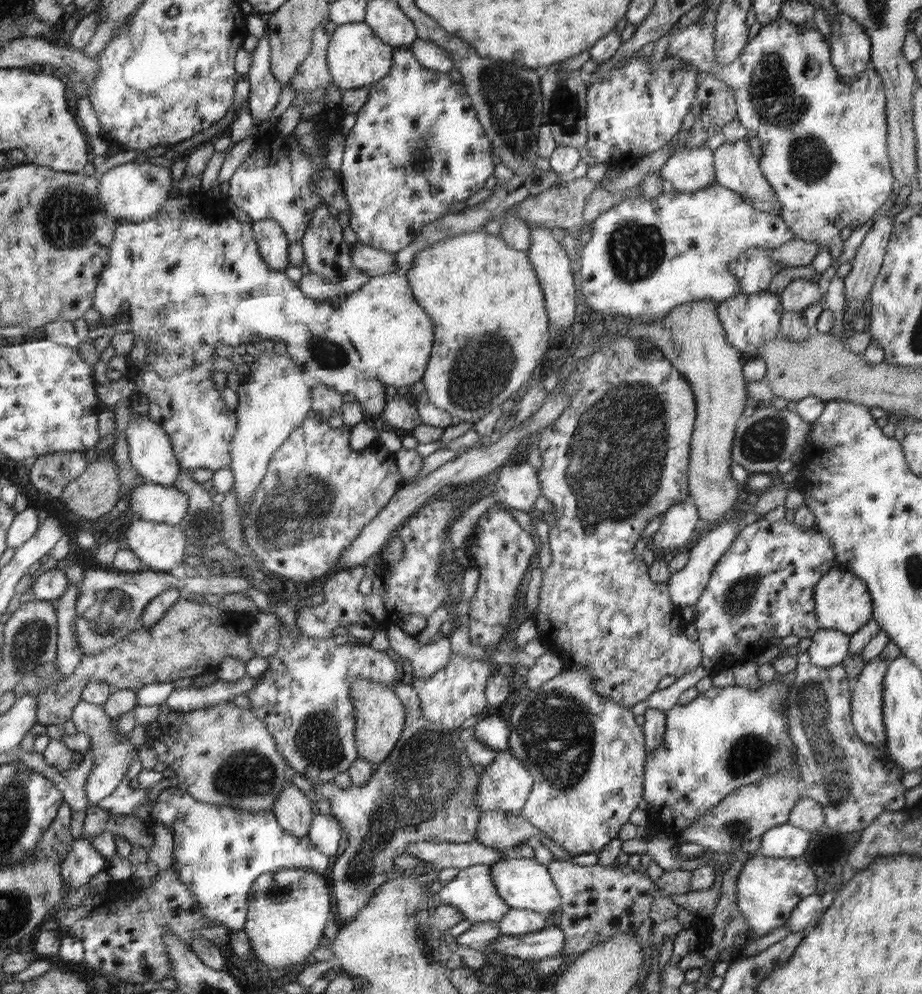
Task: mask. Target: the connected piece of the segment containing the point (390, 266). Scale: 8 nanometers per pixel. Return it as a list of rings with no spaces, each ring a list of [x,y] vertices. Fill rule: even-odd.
[[[359,242],[352,246],[351,262],[369,278],[393,274],[399,270],[396,253],[377,250]]]

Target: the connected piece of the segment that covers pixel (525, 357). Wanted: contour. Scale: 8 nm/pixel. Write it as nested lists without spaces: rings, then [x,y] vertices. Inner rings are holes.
[[[485,229],[469,234],[462,234],[448,238],[442,242],[438,242],[434,246],[428,246],[424,251],[416,254],[412,267],[406,272],[406,277],[410,283],[411,290],[414,292],[415,299],[418,300],[419,306],[423,307],[432,317],[434,324],[434,348],[432,348],[432,362],[428,366],[428,372],[424,374],[425,391],[428,398],[440,409],[448,411],[454,416],[456,421],[474,420],[478,422],[482,416],[486,416],[490,410],[494,410],[496,406],[500,406],[502,402],[516,394],[522,386],[530,384],[530,376],[534,372],[534,368],[538,366],[542,360],[542,354],[546,352],[548,346],[548,315],[546,314],[544,294],[540,290],[540,281],[534,273],[531,266],[530,257],[527,252],[515,250],[509,247],[501,237],[488,234]]]

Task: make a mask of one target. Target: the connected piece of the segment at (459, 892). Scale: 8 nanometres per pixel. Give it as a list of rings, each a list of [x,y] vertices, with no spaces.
[[[477,864],[460,869],[457,876],[437,892],[440,895],[440,904],[446,903],[458,909],[464,915],[464,919],[468,919],[472,925],[477,922],[497,923],[508,913],[510,906],[504,902],[504,898],[496,890],[492,882],[491,870],[492,866],[488,864]]]

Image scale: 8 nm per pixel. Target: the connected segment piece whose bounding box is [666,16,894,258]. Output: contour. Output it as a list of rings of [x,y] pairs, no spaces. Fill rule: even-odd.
[[[783,16],[780,19],[766,24],[760,28],[760,32],[754,36],[753,40],[748,41],[747,46],[740,54],[735,64],[718,64],[714,60],[714,32],[715,24],[705,24],[704,21],[696,21],[694,24],[688,24],[684,28],[671,28],[666,34],[666,38],[670,38],[667,54],[679,59],[684,59],[687,63],[698,68],[700,74],[712,73],[718,79],[722,79],[732,93],[736,96],[736,114],[738,120],[749,129],[755,130],[758,138],[762,143],[762,154],[759,159],[760,168],[762,168],[764,177],[774,189],[774,195],[780,201],[782,207],[782,218],[787,226],[794,231],[796,239],[802,239],[805,242],[814,242],[818,246],[825,246],[830,249],[833,258],[840,255],[843,248],[843,241],[840,238],[841,229],[850,228],[852,230],[861,228],[866,225],[868,220],[872,220],[872,216],[882,208],[884,202],[888,200],[888,194],[892,192],[894,186],[894,176],[890,172],[890,162],[888,162],[888,142],[887,142],[887,96],[884,90],[884,82],[880,78],[880,74],[870,65],[854,79],[854,81],[844,81],[844,78],[838,75],[838,71],[831,63],[831,48],[828,45],[824,35],[820,34],[817,28],[807,26],[804,30],[798,30],[795,22],[786,20]]]

